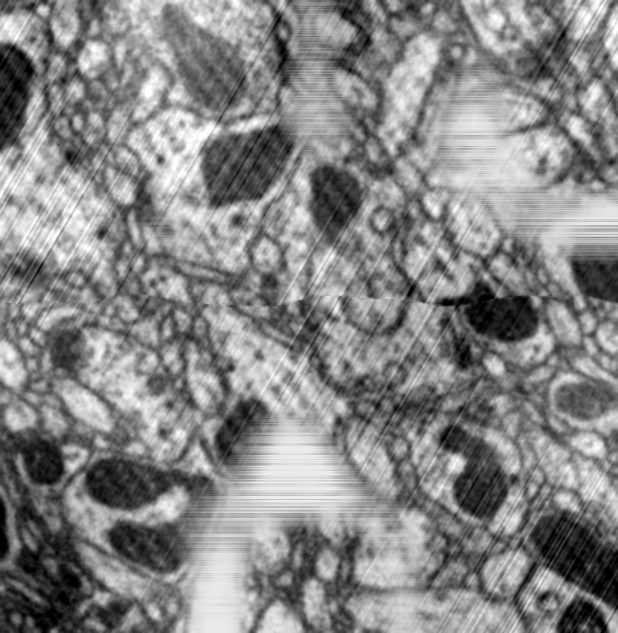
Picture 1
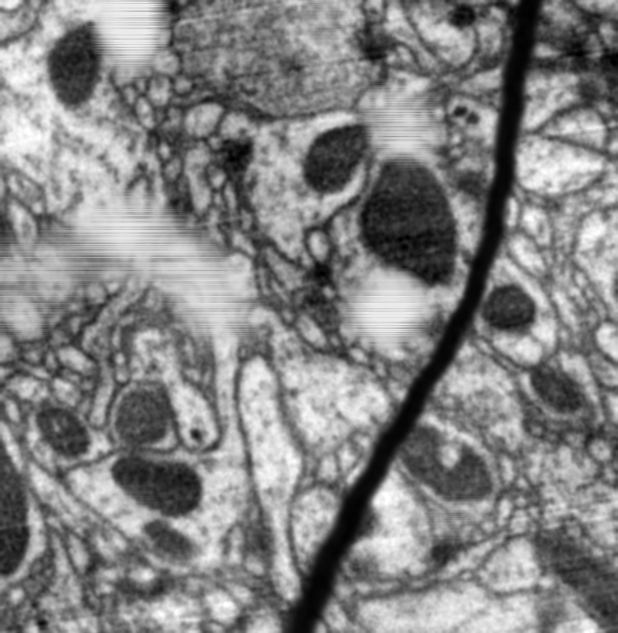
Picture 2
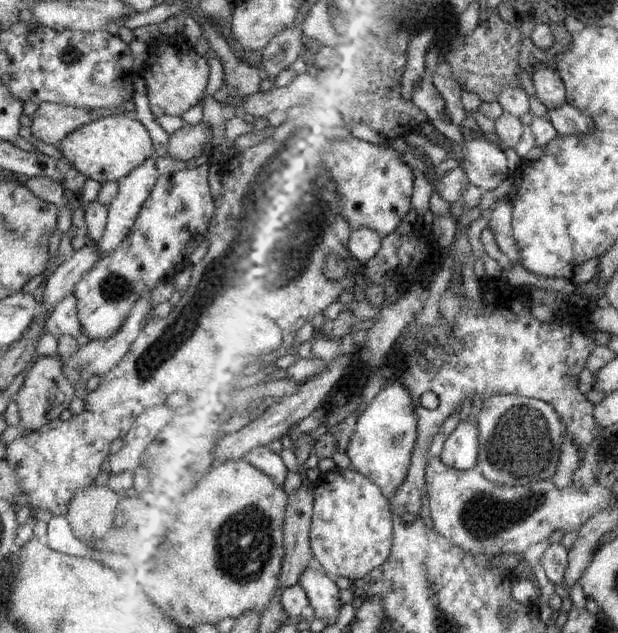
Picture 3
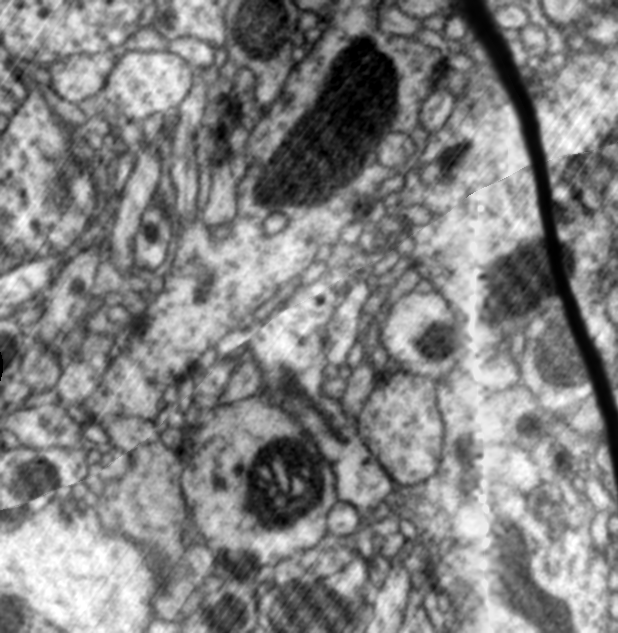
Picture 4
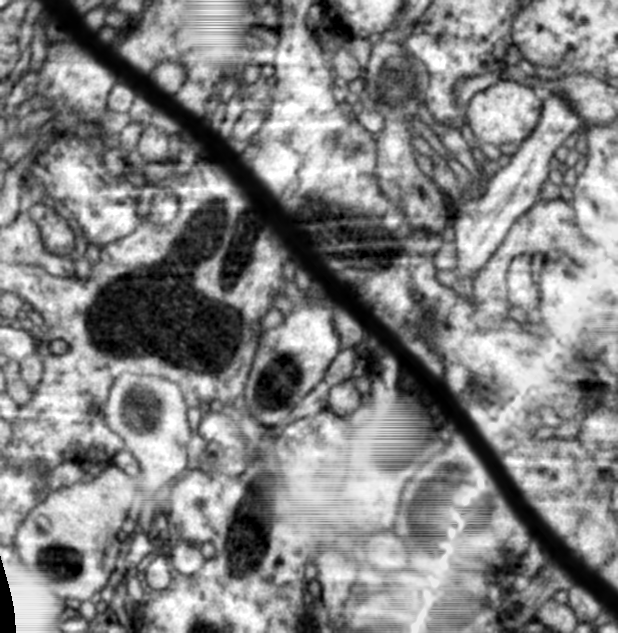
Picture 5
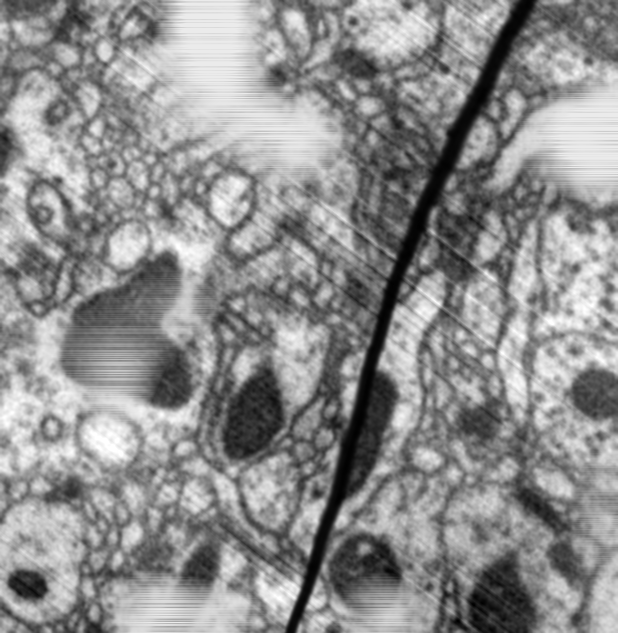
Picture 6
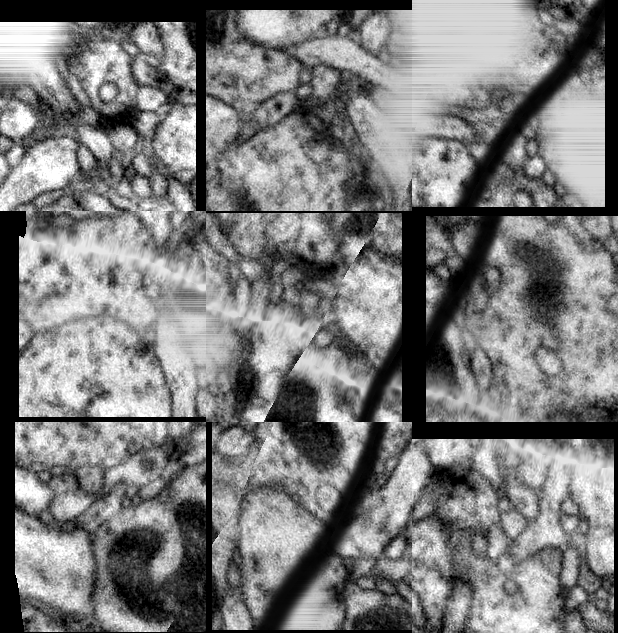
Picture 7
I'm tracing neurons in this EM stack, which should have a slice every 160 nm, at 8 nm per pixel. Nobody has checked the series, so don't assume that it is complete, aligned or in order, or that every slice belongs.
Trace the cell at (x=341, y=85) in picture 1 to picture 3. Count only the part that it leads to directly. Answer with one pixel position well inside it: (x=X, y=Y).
(x=132, y=191)

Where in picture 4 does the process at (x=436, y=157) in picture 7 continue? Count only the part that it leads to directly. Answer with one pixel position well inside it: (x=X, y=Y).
(x=435, y=112)

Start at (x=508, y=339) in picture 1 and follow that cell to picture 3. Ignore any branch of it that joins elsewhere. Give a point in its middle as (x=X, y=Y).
(x=175, y=217)

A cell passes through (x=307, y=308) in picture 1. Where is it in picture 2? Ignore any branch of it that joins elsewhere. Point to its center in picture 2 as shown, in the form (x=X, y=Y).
(x=399, y=253)

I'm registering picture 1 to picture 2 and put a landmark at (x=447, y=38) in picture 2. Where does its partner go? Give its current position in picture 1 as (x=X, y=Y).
(x=344, y=26)

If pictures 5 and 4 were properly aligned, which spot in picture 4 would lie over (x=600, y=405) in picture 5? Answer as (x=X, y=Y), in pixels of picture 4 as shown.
(x=118, y=397)

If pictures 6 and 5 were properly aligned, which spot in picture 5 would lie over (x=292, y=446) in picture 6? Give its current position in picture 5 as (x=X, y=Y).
(x=328, y=394)

